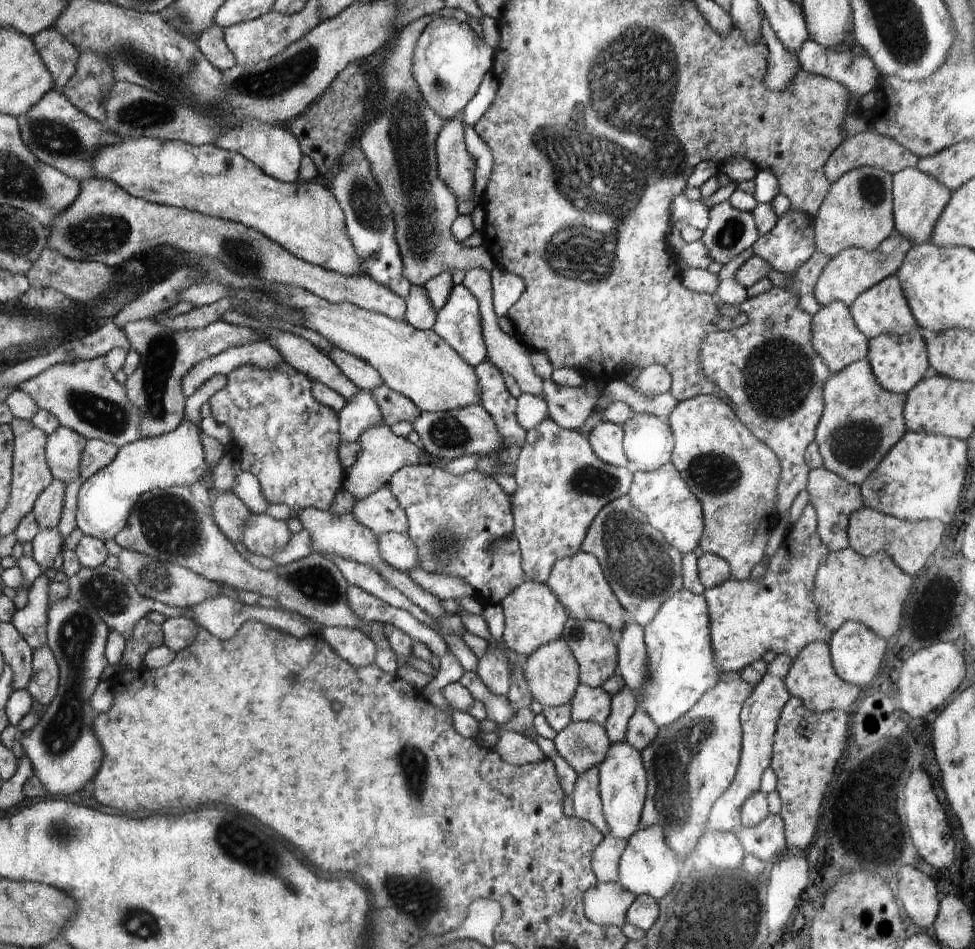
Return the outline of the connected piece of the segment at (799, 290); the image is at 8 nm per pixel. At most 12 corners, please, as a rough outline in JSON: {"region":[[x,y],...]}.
{"region":[[816,250],[794,274],[790,288],[812,317],[822,308],[816,282],[830,256]]}

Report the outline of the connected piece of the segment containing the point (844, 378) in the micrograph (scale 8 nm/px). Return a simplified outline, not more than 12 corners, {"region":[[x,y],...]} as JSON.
{"region":[[867,358],[832,374],[815,444],[864,480],[906,435]]}

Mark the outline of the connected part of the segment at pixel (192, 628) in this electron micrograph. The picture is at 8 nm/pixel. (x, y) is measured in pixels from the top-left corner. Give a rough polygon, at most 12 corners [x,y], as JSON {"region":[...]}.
{"region":[[190,616],[161,624],[163,644],[172,652],[192,646],[197,623]]}

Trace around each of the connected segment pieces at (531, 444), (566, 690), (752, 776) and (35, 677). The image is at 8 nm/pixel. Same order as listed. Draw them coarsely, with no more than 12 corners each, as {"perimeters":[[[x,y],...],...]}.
{"perimeters":[[[549,417],[514,465],[526,581],[575,556],[633,469]],[[564,638],[526,657],[523,673],[543,707],[571,704],[580,666]],[[793,660],[767,672],[740,712],[741,758],[705,832],[735,832],[770,767]],[[47,644],[33,650],[26,689],[43,707],[57,693],[59,668]]]}

